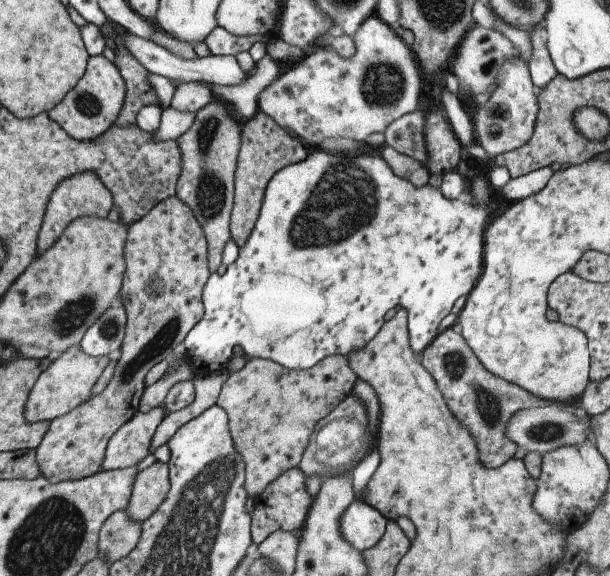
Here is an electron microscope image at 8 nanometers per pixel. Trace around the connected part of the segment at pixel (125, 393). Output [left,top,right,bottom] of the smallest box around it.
[35,196,212,483]

